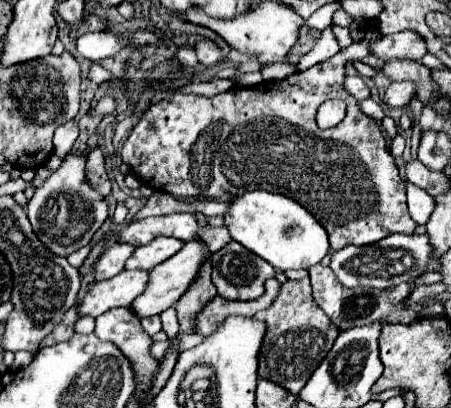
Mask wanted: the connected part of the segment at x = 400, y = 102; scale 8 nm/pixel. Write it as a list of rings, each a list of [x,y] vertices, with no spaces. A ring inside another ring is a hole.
[[[402,81],[402,83],[392,83],[386,93],[384,93],[384,103],[388,107],[394,109],[402,109],[410,103],[410,99],[414,97],[414,85],[410,81]]]

